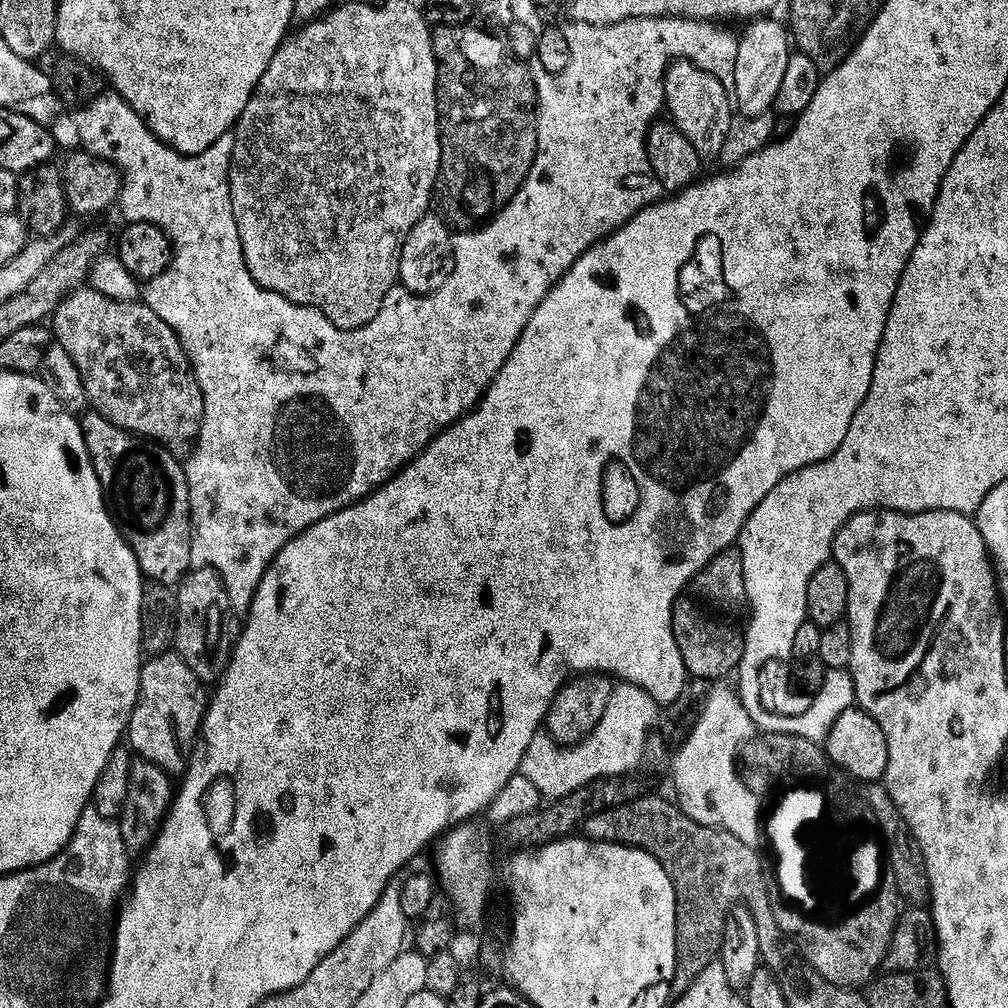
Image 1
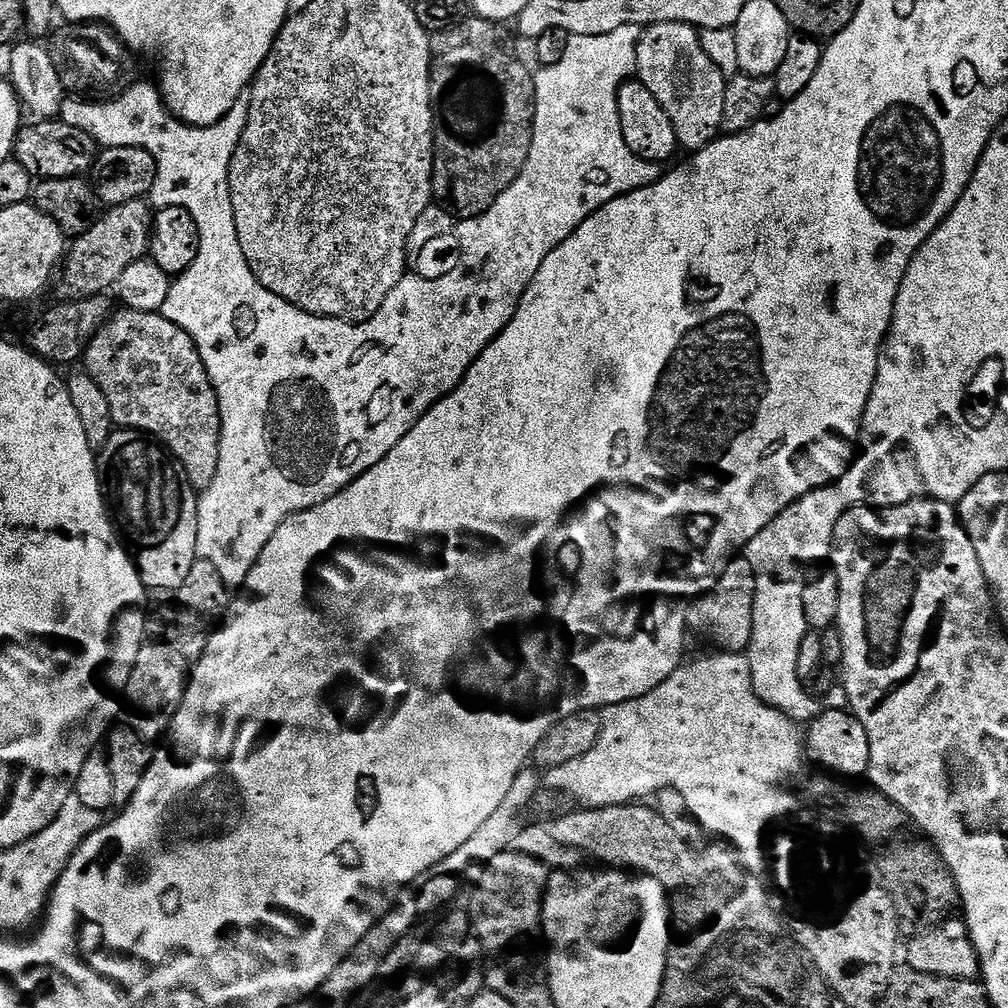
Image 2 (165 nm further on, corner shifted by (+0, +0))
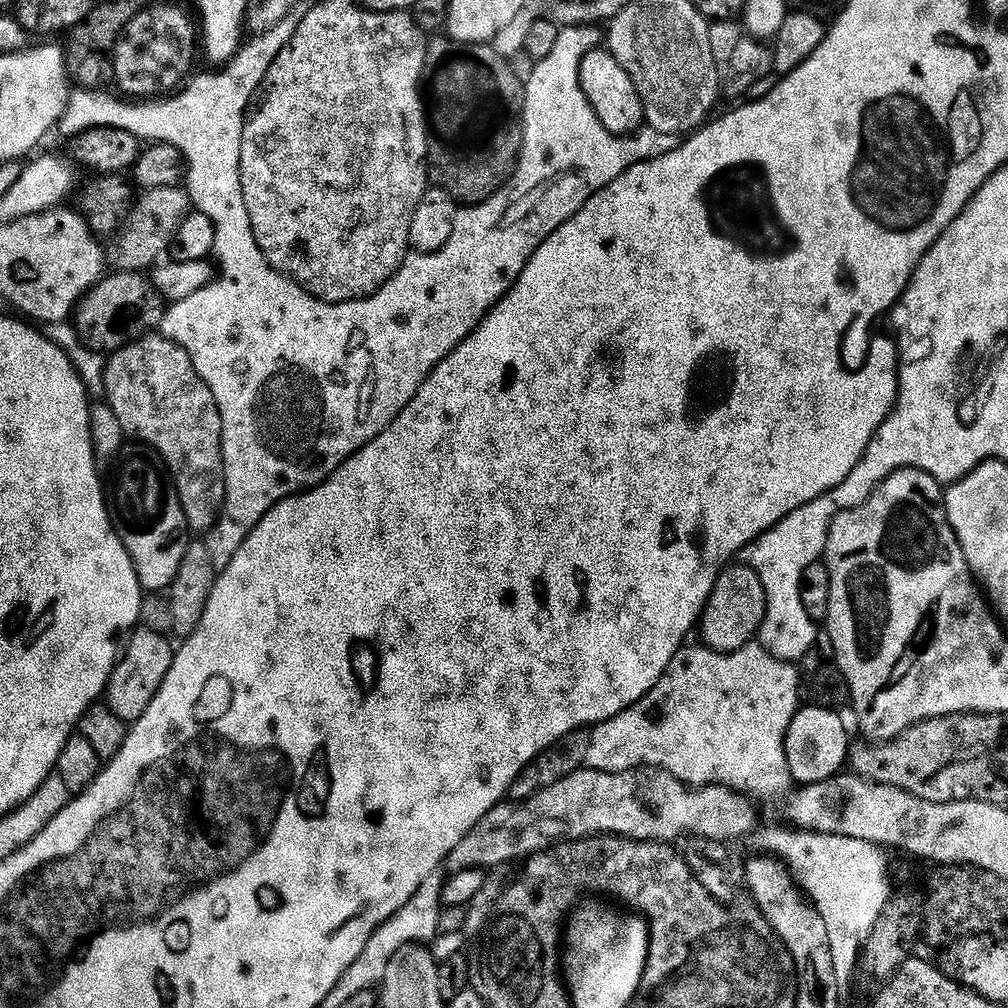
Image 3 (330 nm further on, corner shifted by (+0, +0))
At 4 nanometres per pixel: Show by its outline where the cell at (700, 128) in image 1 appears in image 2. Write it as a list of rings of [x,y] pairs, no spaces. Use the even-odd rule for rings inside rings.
[[[662,22],[647,25],[641,31],[636,47],[635,75],[658,98],[658,106],[666,110],[666,118],[674,122],[677,145],[685,153],[701,152],[722,132],[722,105],[726,99],[728,80],[712,61],[700,41],[701,33],[691,24]]]

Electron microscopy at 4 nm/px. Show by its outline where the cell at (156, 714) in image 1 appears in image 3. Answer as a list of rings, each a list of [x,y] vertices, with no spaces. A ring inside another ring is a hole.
[[[143,626],[137,627],[128,638],[128,649],[125,652],[123,649],[122,655],[117,659],[116,669],[108,679],[106,703],[110,710],[114,710],[114,714],[118,714],[118,718],[131,726],[142,718],[142,714],[146,714],[146,710],[150,710],[150,704],[166,682],[172,665],[174,644],[168,641],[169,637],[165,633]]]

